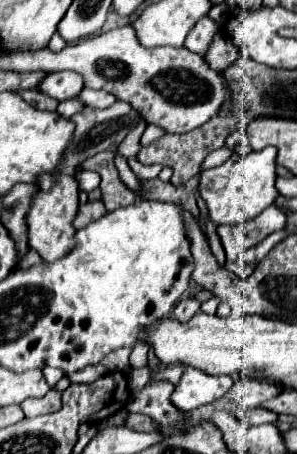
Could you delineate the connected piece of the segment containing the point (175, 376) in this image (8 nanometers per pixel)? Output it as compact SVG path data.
M184 365L168 366L163 371L157 372L153 377L151 377L151 380L165 380L175 384L179 382L179 379L181 379L184 369Z

